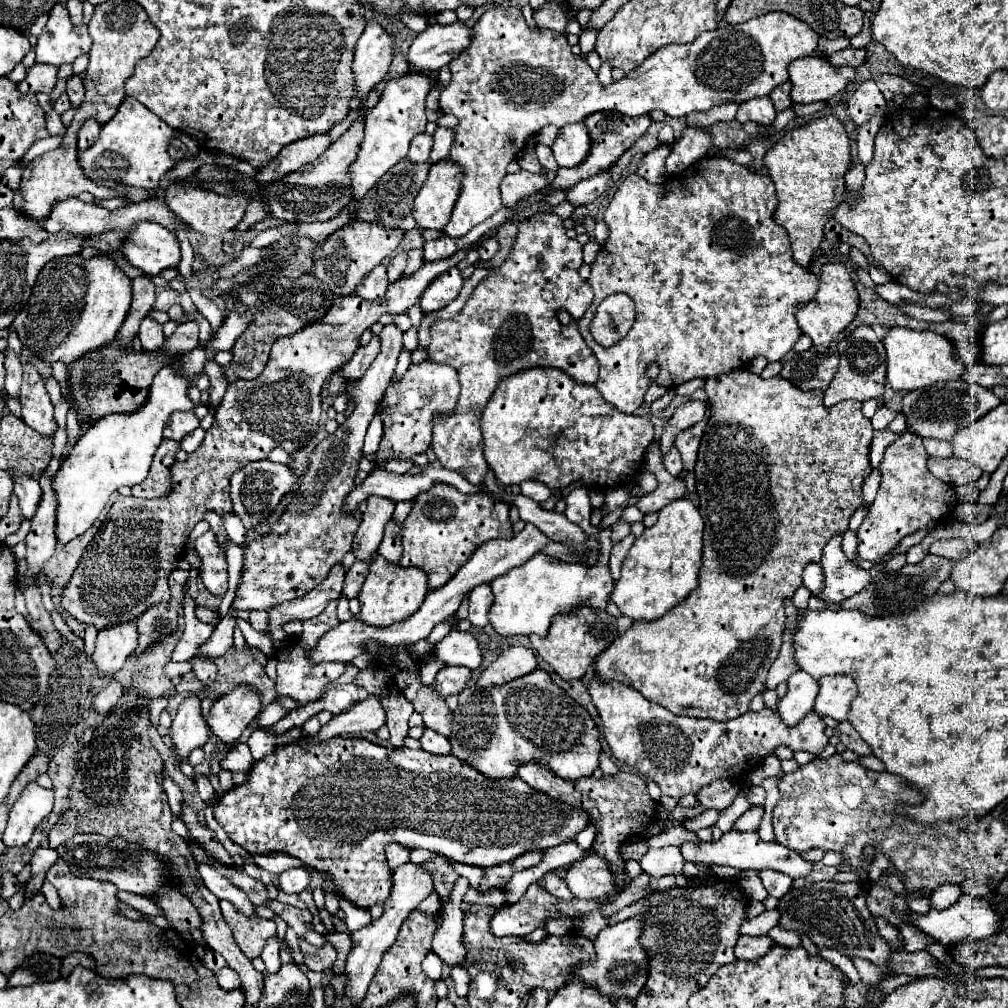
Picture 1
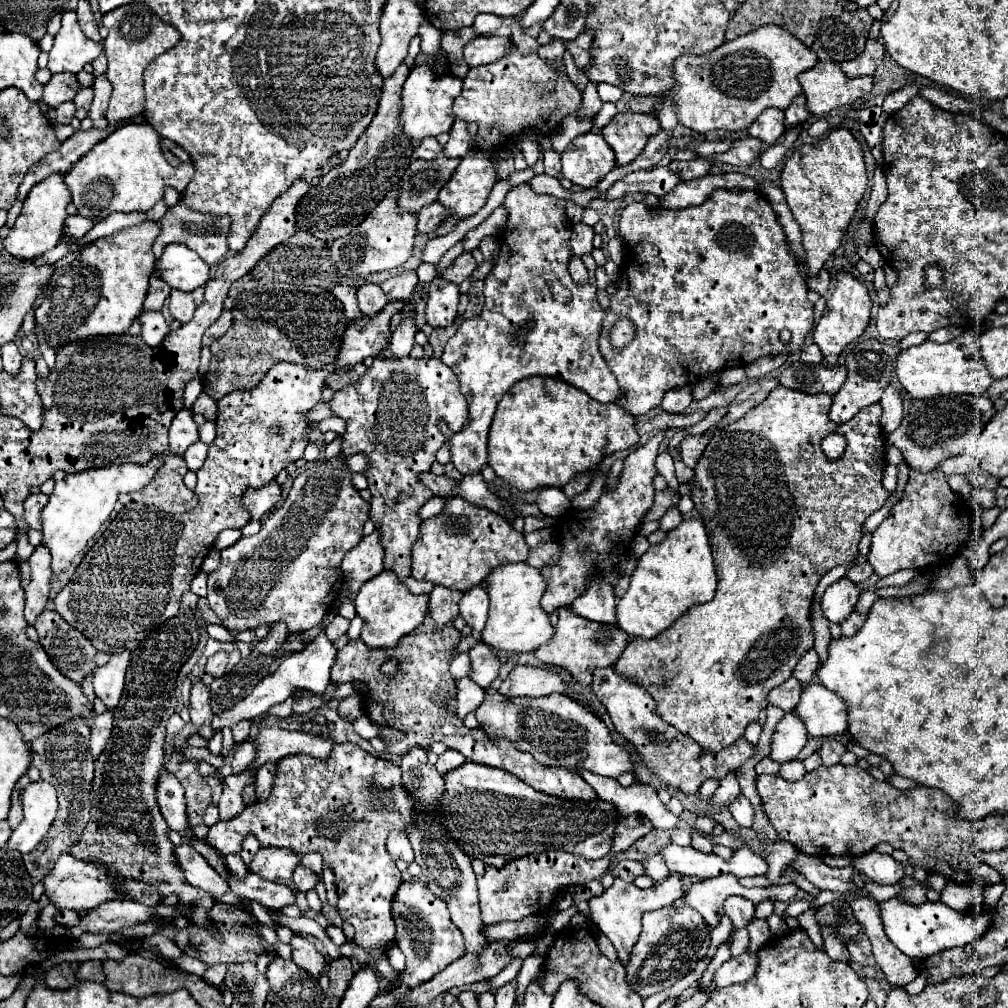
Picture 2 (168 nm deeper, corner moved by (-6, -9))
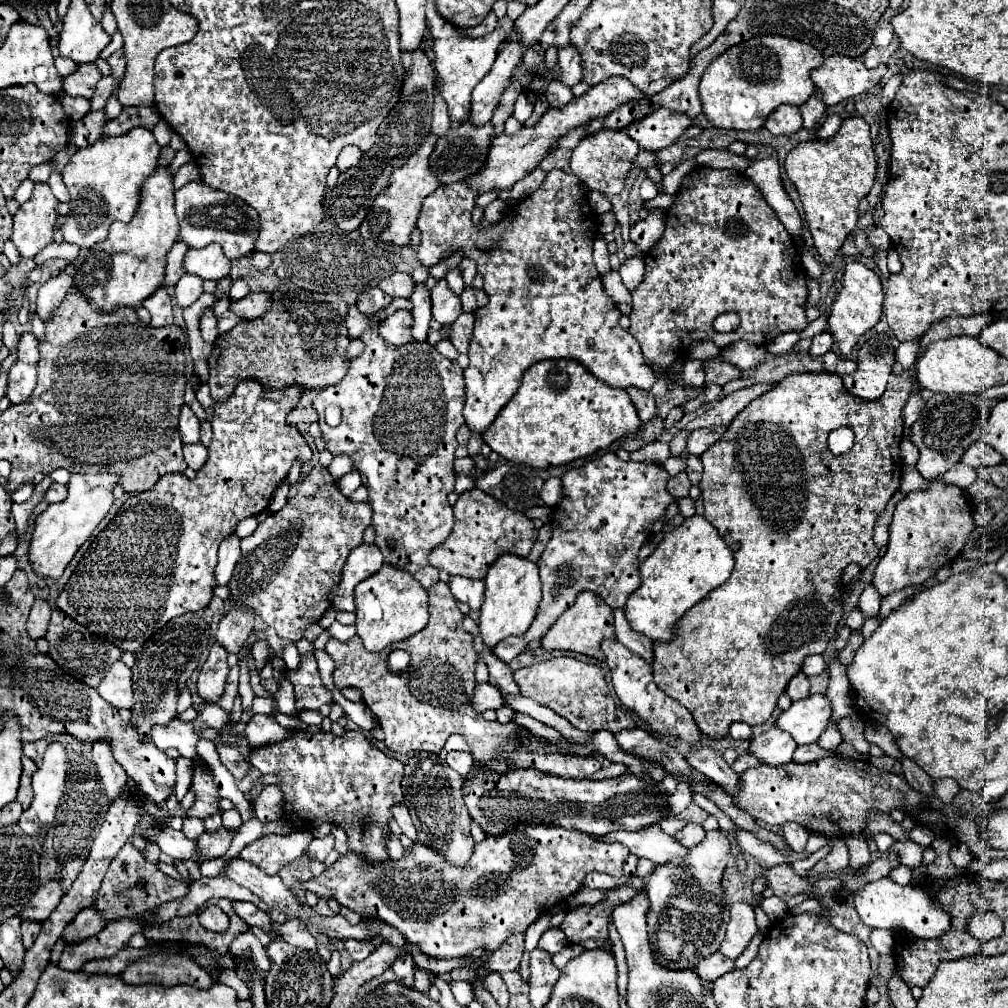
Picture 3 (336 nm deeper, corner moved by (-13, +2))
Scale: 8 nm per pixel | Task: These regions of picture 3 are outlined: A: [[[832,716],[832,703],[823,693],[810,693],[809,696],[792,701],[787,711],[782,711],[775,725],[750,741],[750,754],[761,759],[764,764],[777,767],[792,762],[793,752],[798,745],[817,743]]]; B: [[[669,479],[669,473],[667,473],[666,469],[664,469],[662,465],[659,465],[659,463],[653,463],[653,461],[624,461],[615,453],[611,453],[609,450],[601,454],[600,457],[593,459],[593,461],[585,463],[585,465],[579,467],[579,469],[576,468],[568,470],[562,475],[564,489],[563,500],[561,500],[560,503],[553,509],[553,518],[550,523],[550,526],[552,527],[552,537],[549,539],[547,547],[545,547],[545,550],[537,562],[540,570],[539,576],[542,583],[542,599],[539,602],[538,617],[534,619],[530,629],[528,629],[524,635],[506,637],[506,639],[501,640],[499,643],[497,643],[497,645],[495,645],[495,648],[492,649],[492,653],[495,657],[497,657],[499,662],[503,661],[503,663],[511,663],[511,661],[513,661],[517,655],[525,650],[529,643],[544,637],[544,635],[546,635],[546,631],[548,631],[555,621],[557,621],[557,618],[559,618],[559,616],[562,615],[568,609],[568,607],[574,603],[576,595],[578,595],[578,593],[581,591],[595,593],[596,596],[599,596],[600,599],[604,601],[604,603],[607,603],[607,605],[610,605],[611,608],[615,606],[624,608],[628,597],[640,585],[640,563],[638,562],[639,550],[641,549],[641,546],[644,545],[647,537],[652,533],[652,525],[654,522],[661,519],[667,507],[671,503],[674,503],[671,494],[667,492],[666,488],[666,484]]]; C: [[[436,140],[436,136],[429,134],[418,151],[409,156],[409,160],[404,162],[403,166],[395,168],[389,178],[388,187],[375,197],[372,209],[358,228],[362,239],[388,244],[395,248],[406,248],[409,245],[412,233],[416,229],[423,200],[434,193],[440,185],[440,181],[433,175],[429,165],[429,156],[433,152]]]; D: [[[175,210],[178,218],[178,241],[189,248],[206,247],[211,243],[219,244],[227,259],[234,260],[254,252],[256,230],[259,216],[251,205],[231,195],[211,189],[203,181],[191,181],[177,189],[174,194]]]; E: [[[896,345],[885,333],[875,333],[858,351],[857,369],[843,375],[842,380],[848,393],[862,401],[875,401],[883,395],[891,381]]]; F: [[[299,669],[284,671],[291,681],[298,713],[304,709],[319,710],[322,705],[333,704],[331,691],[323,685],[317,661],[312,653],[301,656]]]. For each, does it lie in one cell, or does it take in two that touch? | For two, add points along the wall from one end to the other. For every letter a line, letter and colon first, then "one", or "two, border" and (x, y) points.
A: two, border (775, 725), (786, 730), (798, 744)
B: one
C: one
D: one
E: one
F: one

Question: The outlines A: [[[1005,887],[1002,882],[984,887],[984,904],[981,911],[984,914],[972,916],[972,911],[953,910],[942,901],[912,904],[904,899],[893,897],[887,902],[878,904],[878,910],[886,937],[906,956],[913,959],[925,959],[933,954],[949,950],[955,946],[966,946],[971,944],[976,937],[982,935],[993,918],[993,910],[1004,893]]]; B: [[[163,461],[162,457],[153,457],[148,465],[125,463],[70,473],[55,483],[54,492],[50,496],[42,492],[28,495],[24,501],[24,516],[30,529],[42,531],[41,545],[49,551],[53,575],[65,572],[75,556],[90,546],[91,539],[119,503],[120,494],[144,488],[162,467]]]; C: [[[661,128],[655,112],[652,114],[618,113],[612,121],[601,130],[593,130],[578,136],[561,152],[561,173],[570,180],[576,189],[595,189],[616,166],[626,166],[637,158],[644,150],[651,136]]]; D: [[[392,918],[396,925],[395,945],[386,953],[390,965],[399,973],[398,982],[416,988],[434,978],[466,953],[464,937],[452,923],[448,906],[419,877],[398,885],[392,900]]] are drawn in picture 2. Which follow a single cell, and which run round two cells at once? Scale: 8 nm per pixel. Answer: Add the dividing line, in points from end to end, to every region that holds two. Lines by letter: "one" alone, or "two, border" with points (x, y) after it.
A: one
B: two, border (49, 496), (47, 503), (39, 514), (42, 530)
C: two, border (600, 130), (603, 139), (615, 156), (617, 165)
D: two, border (395, 945), (404, 957), (404, 967), (398, 972)

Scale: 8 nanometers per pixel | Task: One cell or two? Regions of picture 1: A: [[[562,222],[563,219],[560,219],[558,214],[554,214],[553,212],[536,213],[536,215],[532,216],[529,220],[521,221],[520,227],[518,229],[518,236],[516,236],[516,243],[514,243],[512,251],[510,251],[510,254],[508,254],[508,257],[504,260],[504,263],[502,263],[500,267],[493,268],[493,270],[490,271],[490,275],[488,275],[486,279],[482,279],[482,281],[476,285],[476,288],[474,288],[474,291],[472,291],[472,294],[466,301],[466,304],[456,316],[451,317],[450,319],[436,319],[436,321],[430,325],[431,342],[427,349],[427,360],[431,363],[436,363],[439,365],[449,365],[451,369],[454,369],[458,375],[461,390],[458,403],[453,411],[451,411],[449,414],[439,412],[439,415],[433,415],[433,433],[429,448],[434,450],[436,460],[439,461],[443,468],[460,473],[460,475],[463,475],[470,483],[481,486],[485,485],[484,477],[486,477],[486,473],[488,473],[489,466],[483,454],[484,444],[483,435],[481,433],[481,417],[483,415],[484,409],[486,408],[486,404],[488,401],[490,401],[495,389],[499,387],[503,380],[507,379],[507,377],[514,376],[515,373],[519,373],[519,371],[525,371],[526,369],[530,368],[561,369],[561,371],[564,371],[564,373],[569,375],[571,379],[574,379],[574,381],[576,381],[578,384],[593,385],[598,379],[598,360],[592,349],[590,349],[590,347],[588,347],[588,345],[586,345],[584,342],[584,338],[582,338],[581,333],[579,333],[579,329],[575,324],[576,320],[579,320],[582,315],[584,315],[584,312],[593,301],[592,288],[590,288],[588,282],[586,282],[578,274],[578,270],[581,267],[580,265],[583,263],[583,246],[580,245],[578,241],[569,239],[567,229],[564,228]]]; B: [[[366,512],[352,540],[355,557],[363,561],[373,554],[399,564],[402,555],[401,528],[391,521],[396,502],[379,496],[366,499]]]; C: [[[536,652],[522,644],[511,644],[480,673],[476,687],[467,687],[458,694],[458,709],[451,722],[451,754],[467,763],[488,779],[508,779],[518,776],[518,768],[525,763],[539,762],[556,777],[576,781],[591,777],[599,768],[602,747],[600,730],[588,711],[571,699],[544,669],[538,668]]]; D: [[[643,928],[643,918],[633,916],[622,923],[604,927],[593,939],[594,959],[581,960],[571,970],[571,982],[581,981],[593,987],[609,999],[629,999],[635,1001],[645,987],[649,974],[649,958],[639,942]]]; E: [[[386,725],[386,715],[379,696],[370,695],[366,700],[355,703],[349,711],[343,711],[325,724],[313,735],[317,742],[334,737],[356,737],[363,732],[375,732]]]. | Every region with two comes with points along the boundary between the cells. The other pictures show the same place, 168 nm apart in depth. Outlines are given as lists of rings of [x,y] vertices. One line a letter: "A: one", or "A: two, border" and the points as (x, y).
A: one
B: two, border (390, 519), (384, 525), (376, 553)
C: two, border (537, 668), (521, 677), (502, 684), (485, 687), (476, 686)
D: one
E: one

